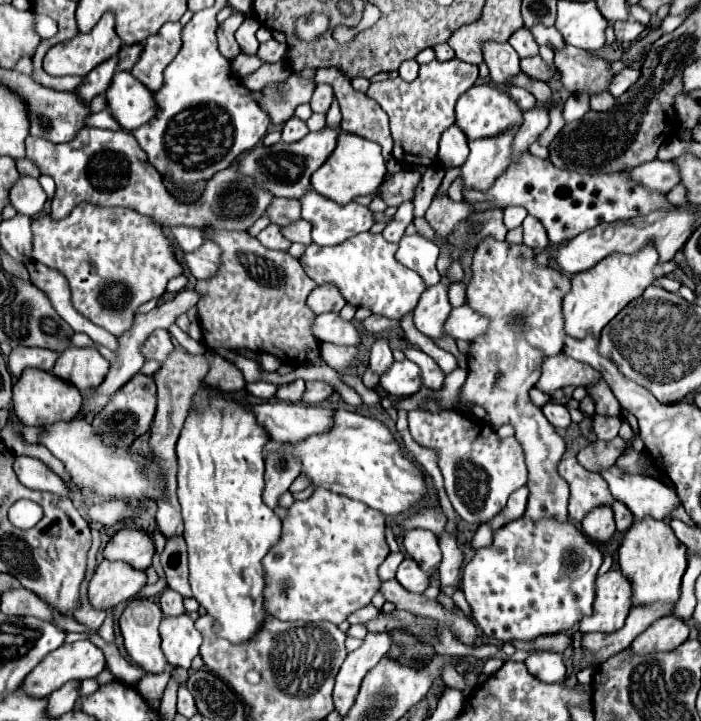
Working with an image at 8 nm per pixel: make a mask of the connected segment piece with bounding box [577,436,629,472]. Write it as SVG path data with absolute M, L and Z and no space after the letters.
M615 438L611 442L593 442L591 446L583 448L577 454L577 460L583 468L591 470L591 472L601 472L605 470L605 466L613 466L617 462L617 458L627 450L627 442L623 438Z

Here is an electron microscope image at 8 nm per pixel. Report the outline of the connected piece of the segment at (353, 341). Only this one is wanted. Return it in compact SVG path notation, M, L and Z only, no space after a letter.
M339 312L319 314L313 324L313 334L321 342L331 342L331 344L341 344L341 346L361 344L359 328L353 324L353 320L343 320Z

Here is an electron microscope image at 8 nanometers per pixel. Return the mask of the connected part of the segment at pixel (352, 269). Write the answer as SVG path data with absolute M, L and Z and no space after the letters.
M357 234L349 238L345 244L337 246L307 246L303 258L299 260L305 274L317 284L335 284L343 298L353 306L365 306L373 314L381 314L385 318L401 318L405 312L413 310L425 292L423 278L405 268L395 258L397 244L385 242L381 234Z

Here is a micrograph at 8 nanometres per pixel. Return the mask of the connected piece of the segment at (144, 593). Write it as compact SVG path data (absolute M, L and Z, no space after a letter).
M159 578L159 580L154 584L147 584L137 595L135 595L132 600L137 600L141 598L158 596L165 589L167 583L164 578Z

